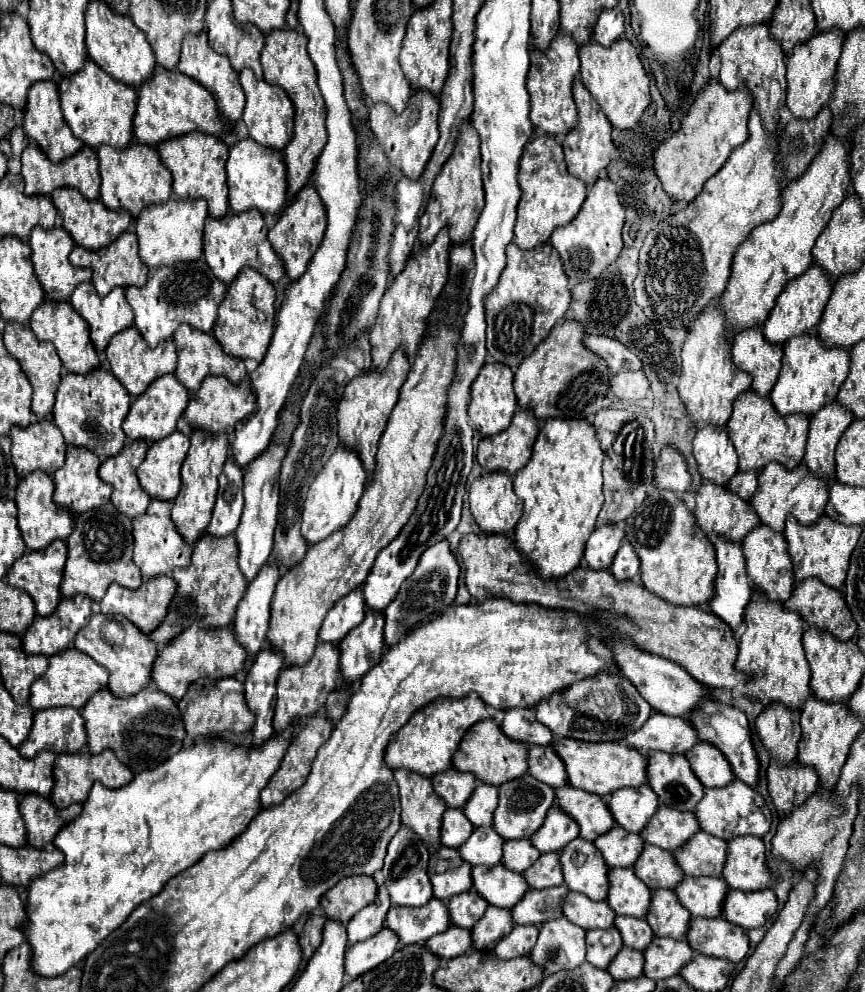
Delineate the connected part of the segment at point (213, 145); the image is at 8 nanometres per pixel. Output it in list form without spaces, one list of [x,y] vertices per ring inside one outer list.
[[[189,132],[187,136],[177,136],[157,144],[157,152],[161,156],[163,166],[173,176],[173,194],[183,200],[205,198],[209,204],[209,216],[221,218],[227,214],[229,200],[227,200],[227,174],[225,174],[225,160],[229,156],[229,148],[223,144],[221,138],[203,134],[203,132]]]

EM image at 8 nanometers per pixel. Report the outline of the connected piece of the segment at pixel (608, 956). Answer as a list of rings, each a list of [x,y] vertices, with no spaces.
[[[617,928],[589,930],[585,942],[587,942],[587,962],[591,962],[601,970],[605,970],[619,952],[619,948],[623,948]]]

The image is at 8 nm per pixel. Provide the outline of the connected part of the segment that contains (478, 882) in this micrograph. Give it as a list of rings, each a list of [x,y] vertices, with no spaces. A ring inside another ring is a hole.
[[[501,864],[495,868],[475,866],[471,870],[471,878],[473,890],[497,908],[513,908],[527,892],[527,882],[523,880],[523,876],[507,870]]]

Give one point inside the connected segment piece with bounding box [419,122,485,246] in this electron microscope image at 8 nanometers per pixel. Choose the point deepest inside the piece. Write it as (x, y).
(457, 198)

